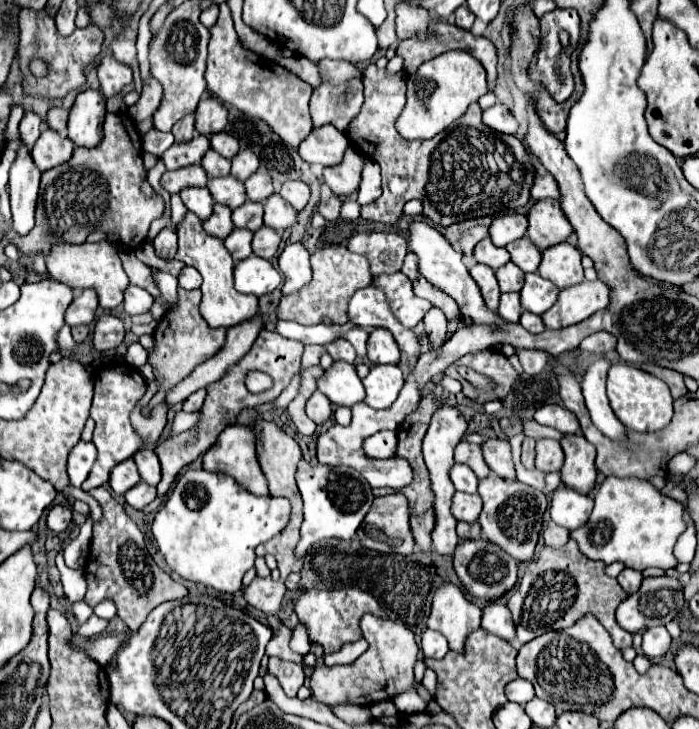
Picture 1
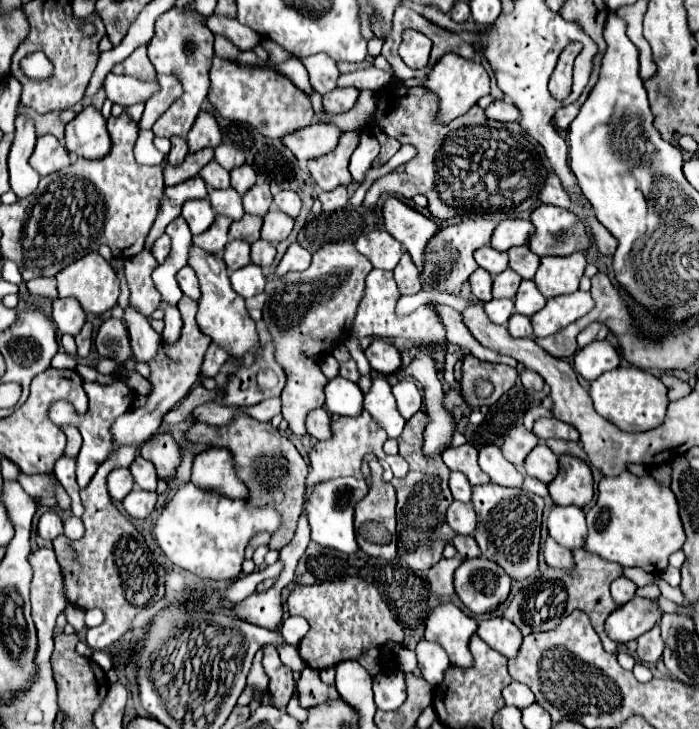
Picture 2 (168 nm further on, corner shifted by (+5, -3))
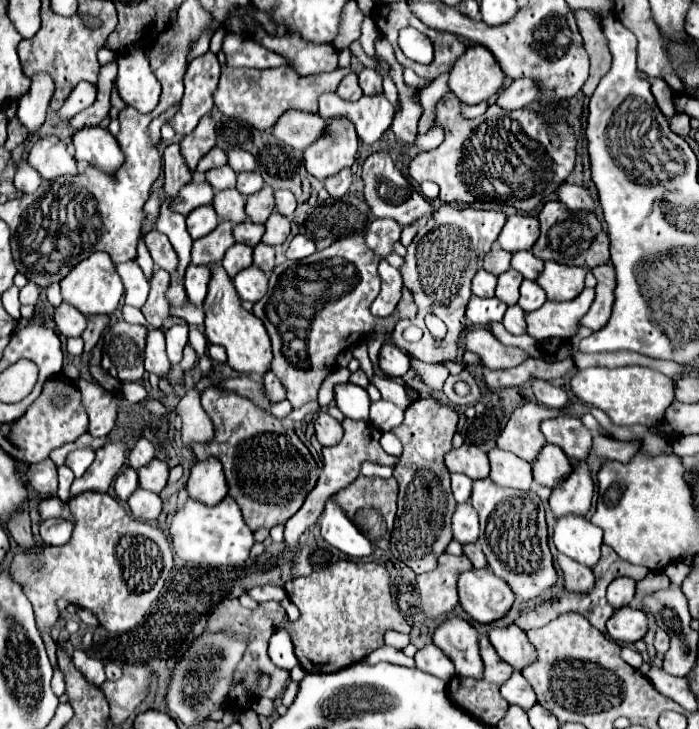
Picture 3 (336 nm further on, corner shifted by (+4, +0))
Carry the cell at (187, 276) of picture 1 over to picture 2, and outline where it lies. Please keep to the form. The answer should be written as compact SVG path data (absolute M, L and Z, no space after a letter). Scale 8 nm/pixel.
M184 267L184 269L178 273L178 283L180 283L180 289L184 291L184 295L188 295L188 297L194 299L194 301L200 299L198 277L196 277L196 273L194 273L192 267Z

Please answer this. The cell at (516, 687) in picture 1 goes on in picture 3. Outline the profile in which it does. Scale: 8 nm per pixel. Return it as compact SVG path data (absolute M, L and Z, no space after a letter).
M513 672L513 676L501 686L501 696L509 704L517 704L523 710L529 710L537 702L533 688L529 688L529 682L521 676L521 672Z

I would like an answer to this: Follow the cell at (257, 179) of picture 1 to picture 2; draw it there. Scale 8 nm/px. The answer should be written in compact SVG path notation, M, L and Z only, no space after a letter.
M256 183L242 199L244 199L244 211L250 215L264 217L272 207L272 193L268 189L268 183Z

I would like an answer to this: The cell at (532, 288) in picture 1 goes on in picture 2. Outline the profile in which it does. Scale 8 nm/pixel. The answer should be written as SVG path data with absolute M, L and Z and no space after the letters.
M522 281L520 289L518 289L516 297L514 297L514 303L516 303L518 313L524 313L524 315L532 317L536 311L540 311L546 305L546 299L536 289L534 281Z

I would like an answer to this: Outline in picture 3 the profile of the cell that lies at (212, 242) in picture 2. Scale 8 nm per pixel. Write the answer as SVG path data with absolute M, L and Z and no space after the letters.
M223 220L223 222L219 222L219 226L213 232L209 232L207 236L193 242L193 250L191 250L193 264L207 264L207 266L217 264L223 260L223 254L233 244L235 244L233 224Z

